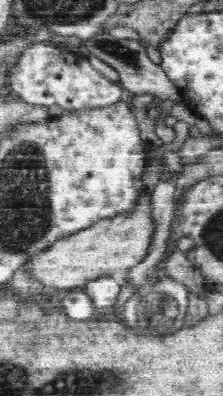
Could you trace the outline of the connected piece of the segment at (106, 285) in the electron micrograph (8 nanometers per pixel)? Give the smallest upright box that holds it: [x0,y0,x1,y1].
[84,273,126,320]

